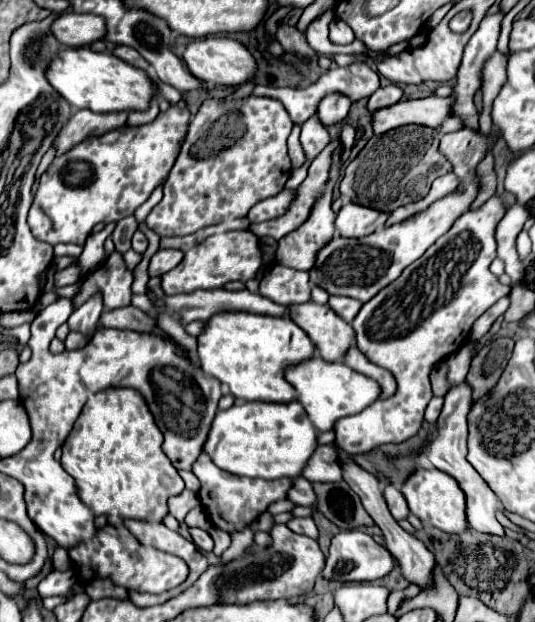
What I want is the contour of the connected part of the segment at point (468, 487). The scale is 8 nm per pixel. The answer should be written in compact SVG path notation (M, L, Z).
M465 383L457 385L457 389L451 389L445 395L445 405L439 415L439 435L431 443L427 457L439 471L451 475L459 483L459 487L467 499L467 521L469 521L471 529L481 531L481 533L505 535L503 525L495 517L495 505L497 505L495 493L481 479L481 475L475 471L475 467L467 461L467 413L469 413L469 409L471 409L471 393Z

